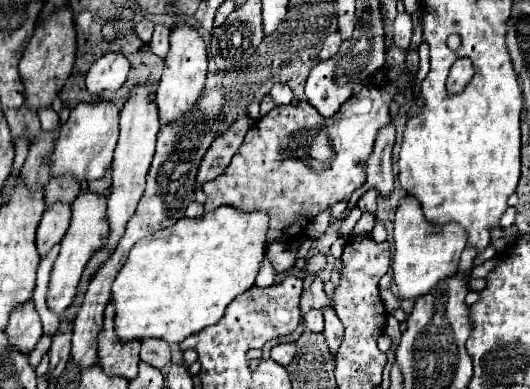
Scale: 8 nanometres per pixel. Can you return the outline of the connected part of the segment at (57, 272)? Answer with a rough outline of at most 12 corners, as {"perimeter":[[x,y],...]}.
{"perimeter":[[82,191],[50,273],[46,305],[60,315],[104,233],[104,197]]}

